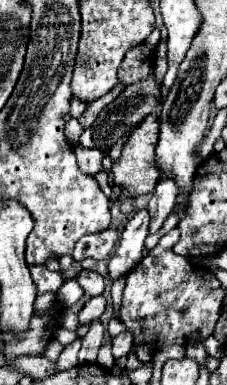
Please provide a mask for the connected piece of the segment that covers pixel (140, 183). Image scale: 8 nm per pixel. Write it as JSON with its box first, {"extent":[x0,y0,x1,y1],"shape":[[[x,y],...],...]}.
{"extent":[112,112,160,198],"shape":[[[152,112],[152,116],[146,116],[136,130],[130,134],[120,160],[112,166],[112,178],[114,184],[122,188],[124,194],[138,198],[144,194],[150,194],[152,188],[156,188],[158,180],[160,180],[160,168],[156,168],[156,140],[158,140],[158,130],[160,130],[160,120],[158,114]]]}

